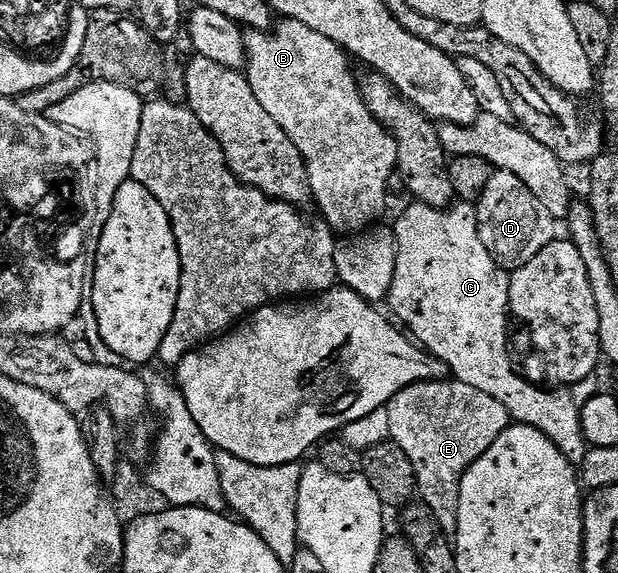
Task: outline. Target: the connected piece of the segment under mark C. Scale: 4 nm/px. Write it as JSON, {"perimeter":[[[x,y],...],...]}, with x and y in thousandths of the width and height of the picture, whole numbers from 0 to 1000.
{"perimeter":[[[739,351],[723,363],[691,360],[686,353],[665,358],[657,361],[654,375],[638,387],[641,466],[625,527],[626,532],[634,532],[633,546],[638,555],[641,546],[639,560],[691,616],[722,634],[736,665],[761,670],[761,677],[773,677],[773,684],[786,684],[786,691],[799,691],[799,698],[806,698],[806,705],[819,712],[830,738],[877,754],[877,761],[890,766],[927,810],[935,810],[945,801],[948,784],[939,738],[939,712],[971,684],[969,654],[956,653],[948,661],[927,668],[921,679],[879,681],[877,675],[853,667],[845,654],[835,653],[833,642],[828,640],[828,625],[822,620],[825,478],[803,459],[793,440],[786,440],[786,426],[780,426],[780,412],[773,405],[769,358],[748,351]]]}

